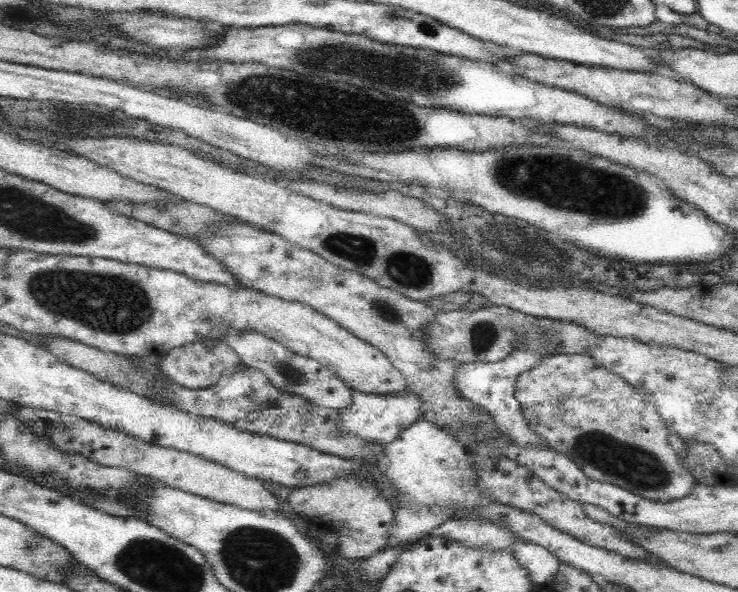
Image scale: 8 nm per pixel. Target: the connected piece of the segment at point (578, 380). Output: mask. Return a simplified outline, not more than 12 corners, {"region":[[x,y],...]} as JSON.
{"region":[[587,354],[517,378],[530,430],[660,502],[695,476],[652,400]]}

